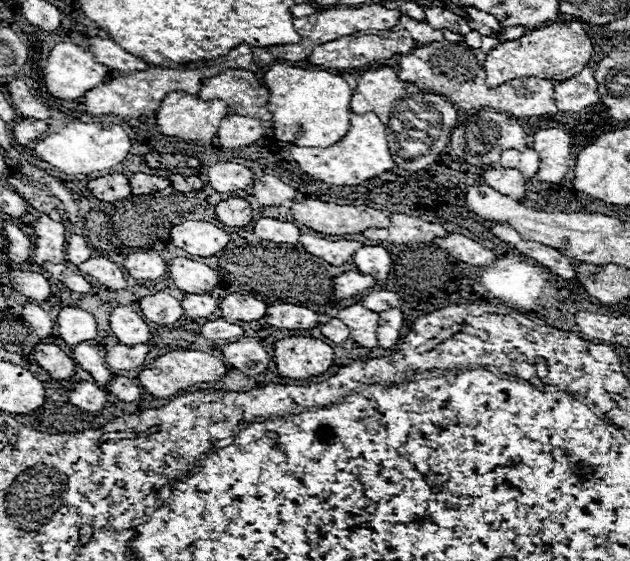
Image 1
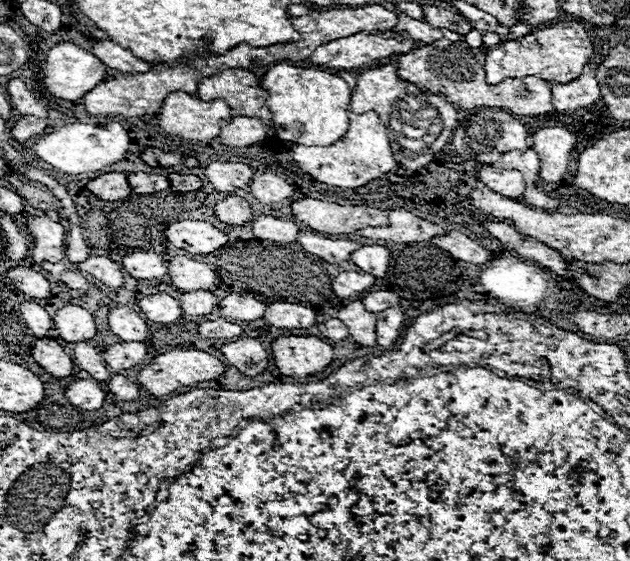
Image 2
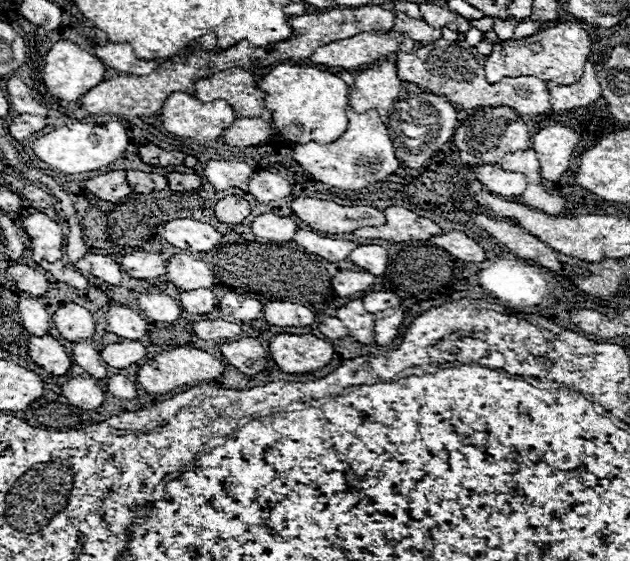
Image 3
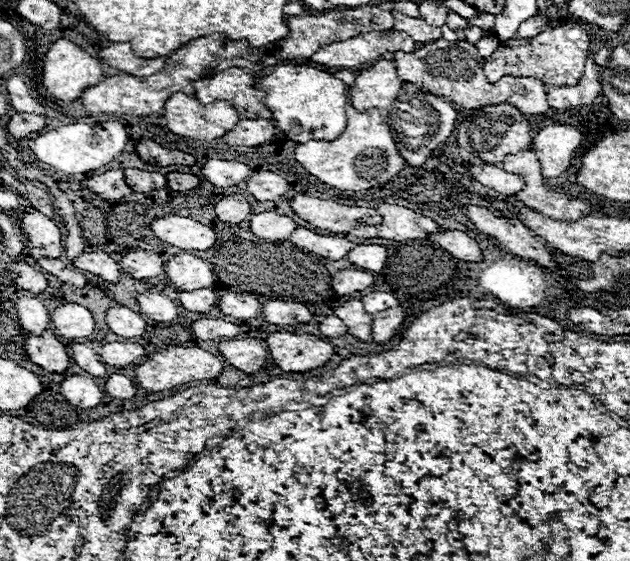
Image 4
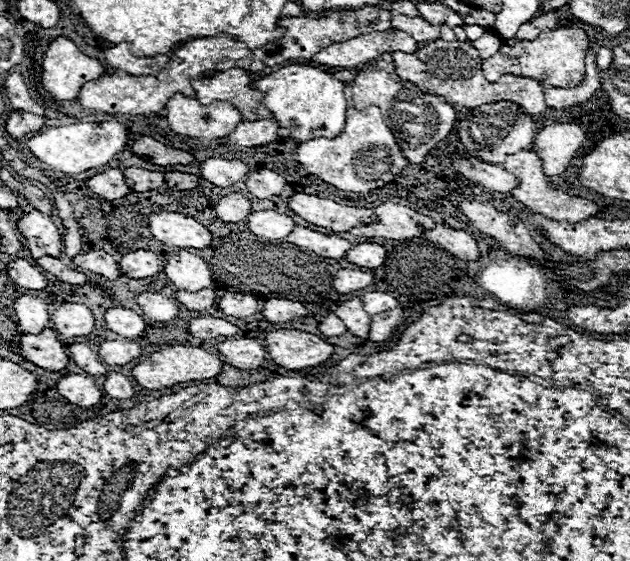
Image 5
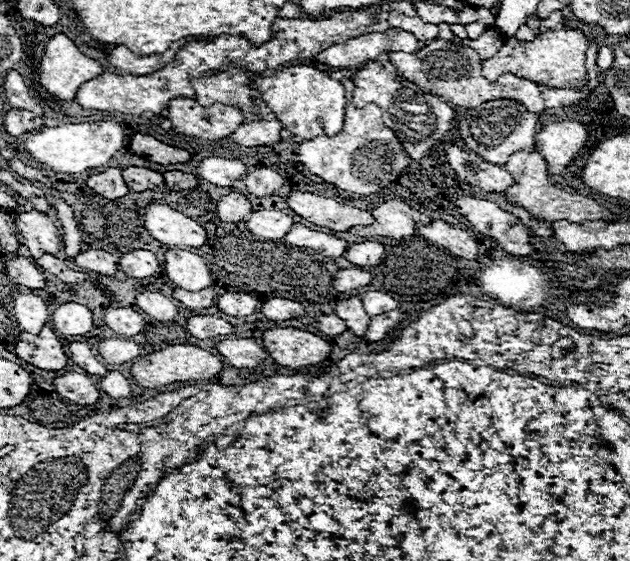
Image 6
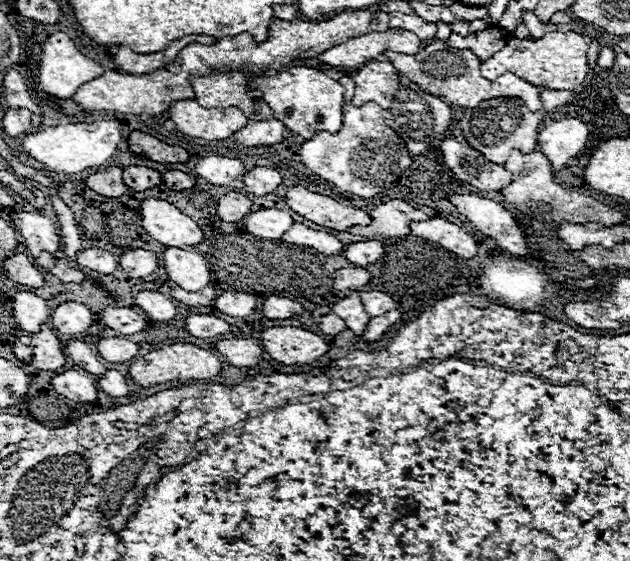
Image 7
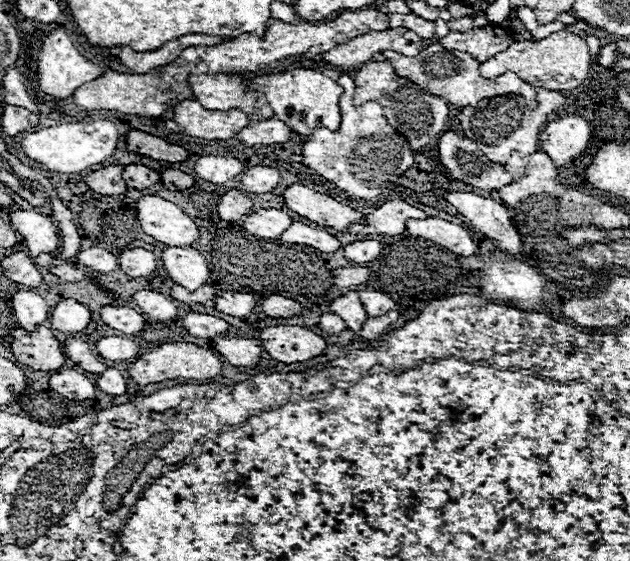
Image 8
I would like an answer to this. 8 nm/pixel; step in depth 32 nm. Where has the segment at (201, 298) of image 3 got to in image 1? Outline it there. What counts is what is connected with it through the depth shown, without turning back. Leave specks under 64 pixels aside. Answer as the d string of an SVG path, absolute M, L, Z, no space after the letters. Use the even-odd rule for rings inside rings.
M200 292L200 294L186 294L182 298L182 308L184 308L184 314L190 316L190 318L206 318L210 314L216 312L218 308L218 302L212 294L208 292Z

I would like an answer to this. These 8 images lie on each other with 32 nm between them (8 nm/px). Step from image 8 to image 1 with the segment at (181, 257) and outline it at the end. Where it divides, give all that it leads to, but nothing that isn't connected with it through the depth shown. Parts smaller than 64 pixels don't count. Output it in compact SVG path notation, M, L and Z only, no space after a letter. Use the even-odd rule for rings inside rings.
M182 256L174 258L168 264L168 270L172 282L184 292L212 292L220 284L220 274L216 270Z

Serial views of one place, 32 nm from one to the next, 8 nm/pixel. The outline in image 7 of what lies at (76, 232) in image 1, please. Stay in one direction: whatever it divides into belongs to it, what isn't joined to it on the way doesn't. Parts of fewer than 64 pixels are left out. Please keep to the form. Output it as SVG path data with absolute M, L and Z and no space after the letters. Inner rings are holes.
M49 188L49 195L52 196L52 206L55 212L58 212L58 222L60 227L60 233L62 242L64 243L64 253L68 257L75 257L79 253L82 238L81 229L74 220L74 215L70 211L70 208L64 204L62 199L57 196L58 191L55 188Z

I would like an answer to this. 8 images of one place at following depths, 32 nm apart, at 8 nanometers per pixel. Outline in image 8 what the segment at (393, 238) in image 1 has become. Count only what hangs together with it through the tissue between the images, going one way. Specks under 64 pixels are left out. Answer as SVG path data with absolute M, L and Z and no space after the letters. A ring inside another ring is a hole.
M390 200L378 206L372 214L366 214L366 224L354 224L348 228L350 234L402 234L406 230L404 220L426 216L422 210L410 206L404 200Z

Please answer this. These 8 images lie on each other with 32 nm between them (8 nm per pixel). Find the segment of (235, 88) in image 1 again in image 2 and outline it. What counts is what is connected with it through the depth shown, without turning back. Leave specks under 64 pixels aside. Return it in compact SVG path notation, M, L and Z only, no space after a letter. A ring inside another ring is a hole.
M228 68L216 76L202 78L198 82L196 96L204 102L222 98L238 116L258 116L260 120L270 120L272 114L266 108L266 96L258 86L252 72L242 68Z

